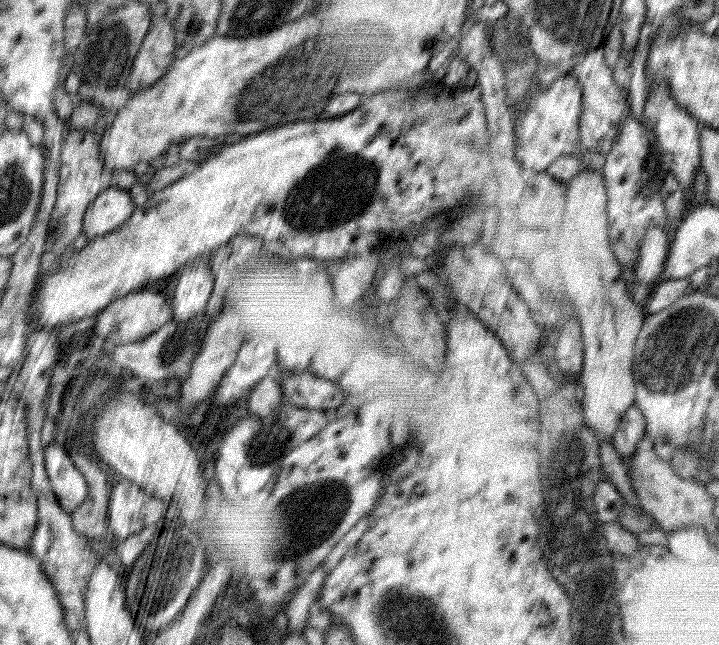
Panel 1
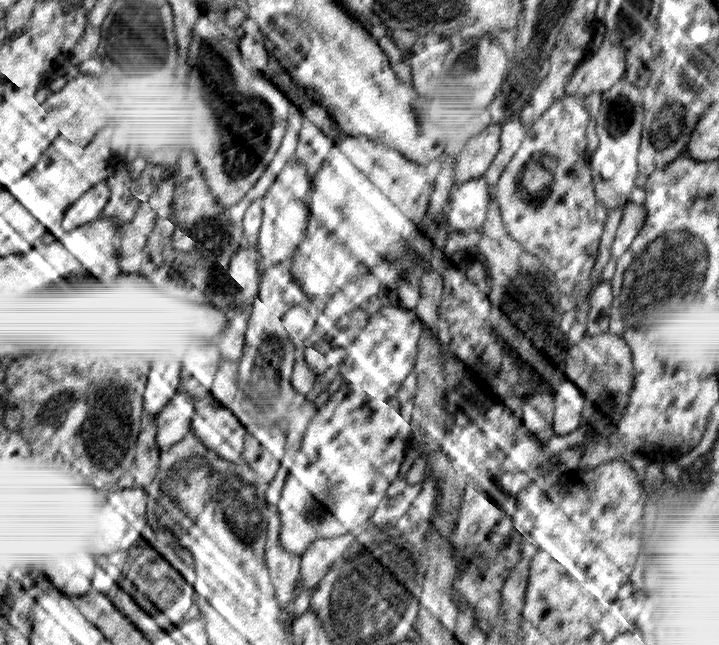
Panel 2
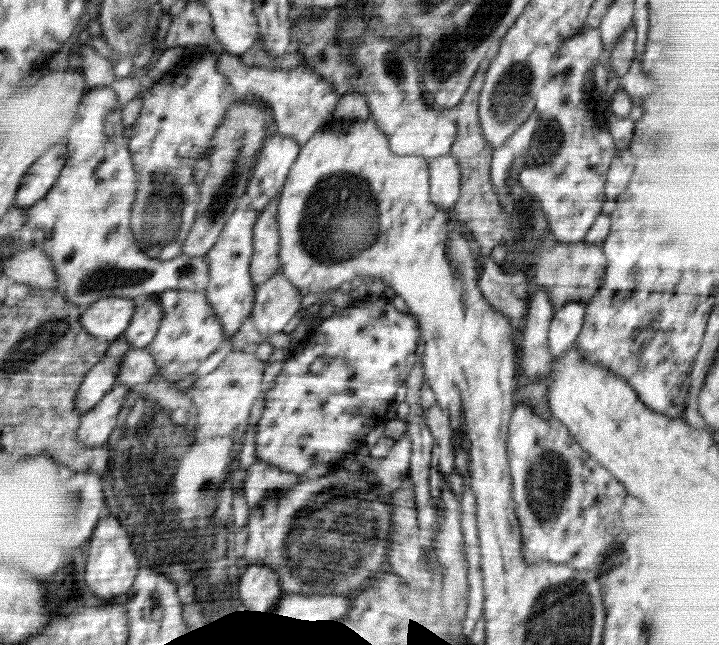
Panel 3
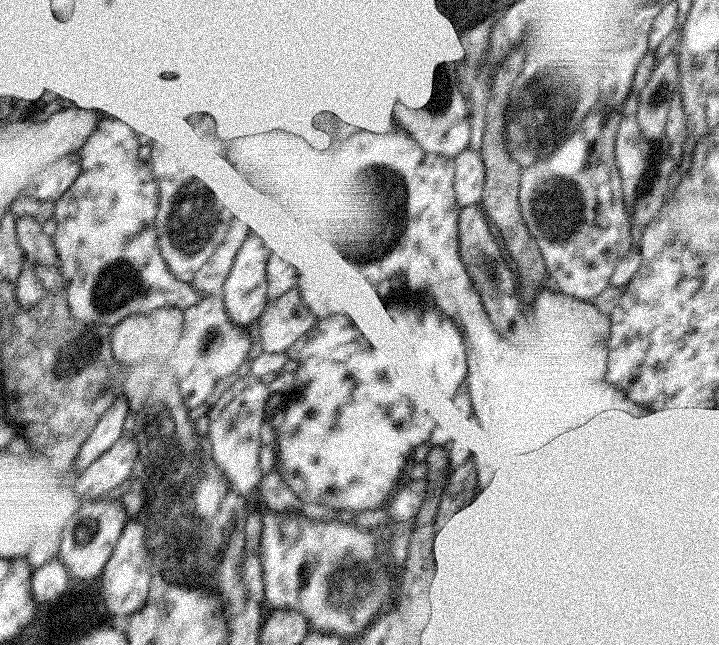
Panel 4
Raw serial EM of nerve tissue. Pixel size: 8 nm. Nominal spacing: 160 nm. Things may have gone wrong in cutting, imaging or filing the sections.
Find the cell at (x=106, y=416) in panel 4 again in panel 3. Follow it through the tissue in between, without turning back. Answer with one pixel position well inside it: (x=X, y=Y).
(x=100, y=382)

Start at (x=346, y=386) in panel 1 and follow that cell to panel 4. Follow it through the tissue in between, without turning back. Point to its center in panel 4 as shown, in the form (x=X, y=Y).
(x=285, y=321)

